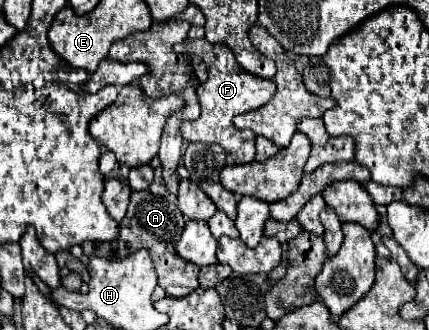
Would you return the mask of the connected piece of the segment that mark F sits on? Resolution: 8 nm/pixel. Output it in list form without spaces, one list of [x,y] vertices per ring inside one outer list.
[[[203,39],[197,41],[185,41],[173,47],[177,53],[195,53],[199,55],[199,49],[203,51],[201,57],[207,63],[209,69],[209,79],[199,85],[197,97],[201,105],[201,117],[195,121],[183,121],[181,123],[181,135],[189,143],[217,143],[225,149],[229,163],[251,163],[255,159],[255,133],[249,129],[235,129],[231,125],[231,119],[239,113],[253,111],[263,107],[275,93],[275,83],[271,79],[255,77],[243,67],[237,65],[233,51],[227,45],[211,45]]]

